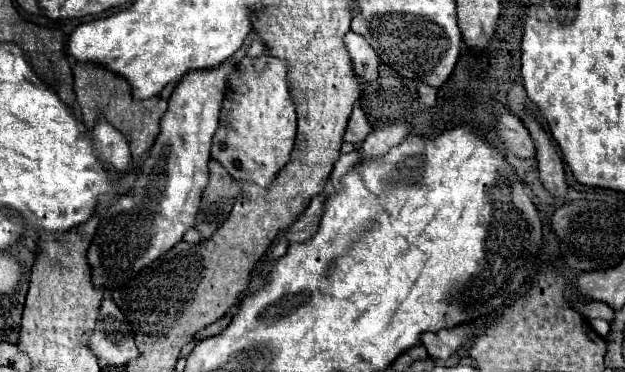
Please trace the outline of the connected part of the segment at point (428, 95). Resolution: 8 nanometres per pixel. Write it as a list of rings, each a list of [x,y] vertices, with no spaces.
[[[420,84],[420,86],[418,86],[418,98],[420,98],[426,106],[432,106],[434,100],[436,100],[436,90],[434,90],[432,86],[428,86],[428,84]]]

